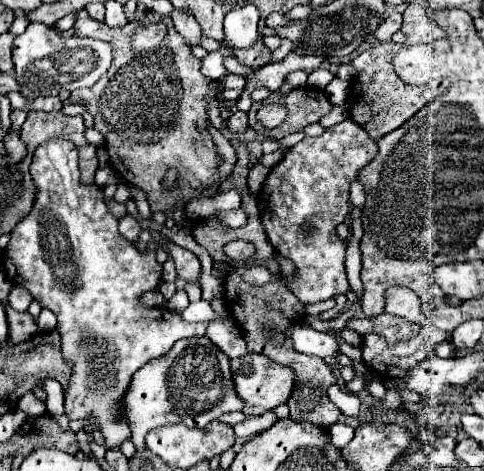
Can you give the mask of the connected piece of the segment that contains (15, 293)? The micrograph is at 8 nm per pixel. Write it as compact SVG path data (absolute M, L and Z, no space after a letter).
M13 286L7 304L13 306L17 312L27 312L31 300L33 300L33 296L27 290L23 290L23 286Z

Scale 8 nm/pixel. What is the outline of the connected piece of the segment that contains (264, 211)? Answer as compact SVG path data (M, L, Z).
M345 120L317 138L305 136L289 148L279 164L275 164L259 192L261 224L273 248L295 264L293 278L285 280L273 274L273 282L289 288L303 304L321 302L335 294L347 294L349 282L345 274L345 242L339 240L335 228L349 214L349 188L357 172L377 154L377 142L353 120Z

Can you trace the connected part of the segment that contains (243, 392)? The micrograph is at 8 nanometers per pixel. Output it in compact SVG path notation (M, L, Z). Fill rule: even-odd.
M245 354L243 358L231 360L231 372L235 382L235 392L245 402L241 412L247 416L259 416L265 414L267 410L285 404L293 392L293 382L295 382L295 374L291 374L293 370L279 366L261 354Z

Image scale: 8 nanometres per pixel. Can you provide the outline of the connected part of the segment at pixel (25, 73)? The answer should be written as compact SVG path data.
M29 24L13 42L13 62L19 94L23 98L33 100L37 96L59 96L63 90L73 92L77 88L93 86L111 66L111 46L99 42L99 52L91 48L65 50L65 38L57 30L45 24Z

